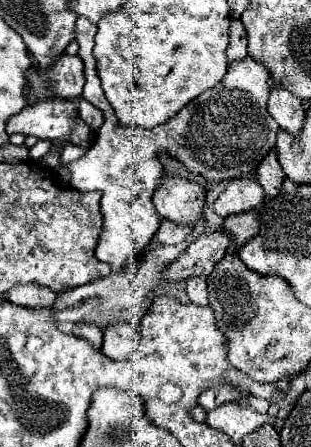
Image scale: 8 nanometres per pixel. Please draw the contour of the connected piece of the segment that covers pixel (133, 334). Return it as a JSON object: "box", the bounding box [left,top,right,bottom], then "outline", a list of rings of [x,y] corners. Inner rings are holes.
{"box":[102,322,140,360],"outline":[[[128,322],[108,324],[102,332],[104,332],[102,352],[112,360],[126,360],[132,354],[136,340],[140,342],[140,332]]]}

